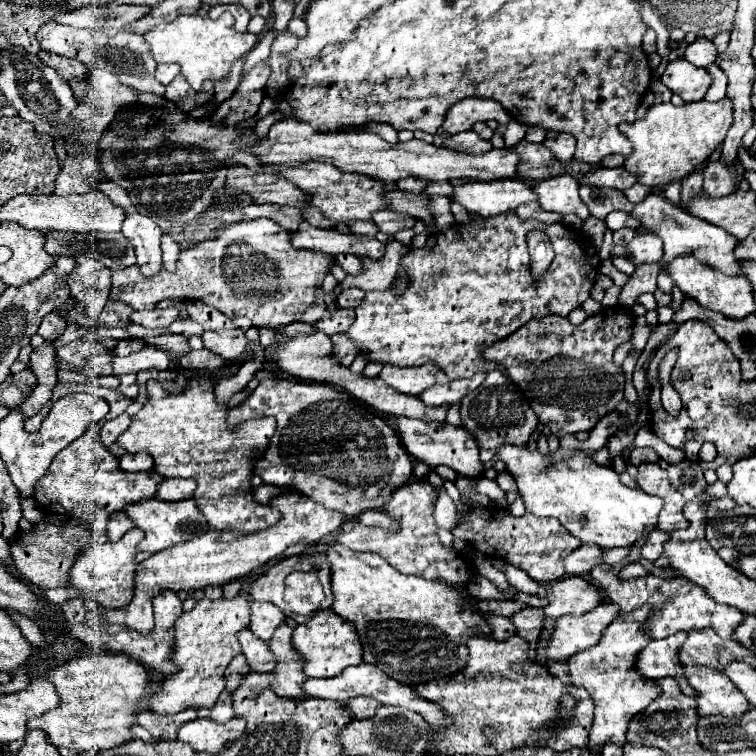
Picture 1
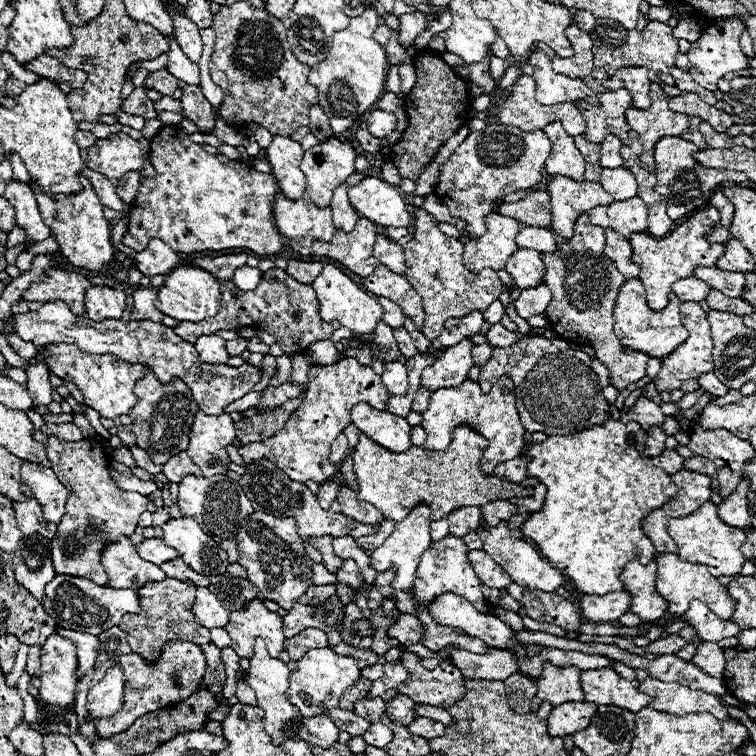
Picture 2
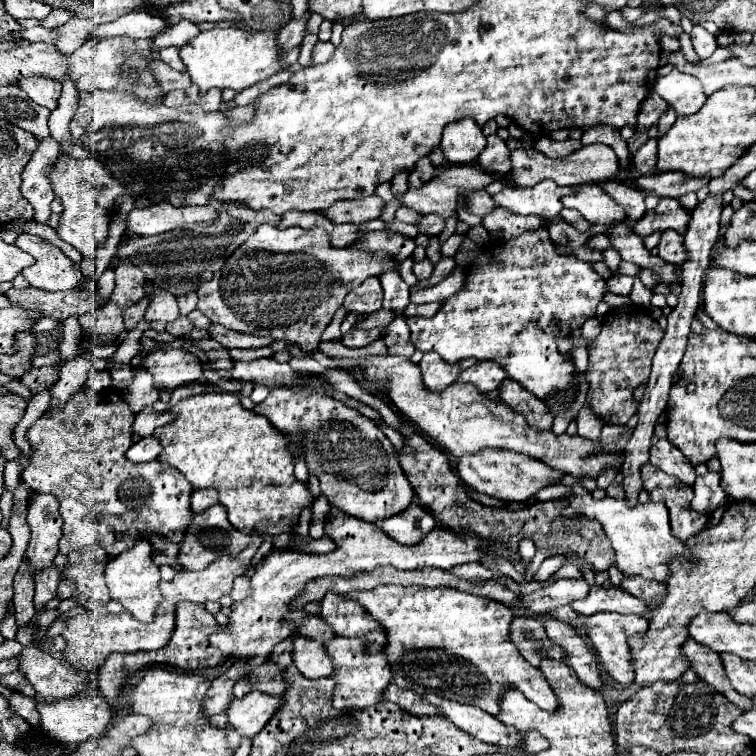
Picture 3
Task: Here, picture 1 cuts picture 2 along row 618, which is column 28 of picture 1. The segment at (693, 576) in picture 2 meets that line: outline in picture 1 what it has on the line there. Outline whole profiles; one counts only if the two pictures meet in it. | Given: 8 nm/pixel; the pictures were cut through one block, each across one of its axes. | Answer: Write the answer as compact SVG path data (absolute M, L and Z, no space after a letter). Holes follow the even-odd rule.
M100 652L94 656L82 656L54 668L48 680L62 692L62 704L56 710L46 712L40 718L28 722L28 728L40 728L48 732L54 746L66 746L70 750L102 751L134 740L130 728L136 724L136 714L144 708L146 690L152 684L150 672L126 654Z

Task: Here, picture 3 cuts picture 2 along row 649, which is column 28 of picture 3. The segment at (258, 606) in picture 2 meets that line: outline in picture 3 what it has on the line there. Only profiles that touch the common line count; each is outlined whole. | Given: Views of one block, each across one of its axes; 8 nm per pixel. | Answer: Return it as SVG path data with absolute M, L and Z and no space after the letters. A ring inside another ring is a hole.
M24 232L16 238L14 244L36 258L34 268L24 268L22 272L22 276L30 282L30 286L58 292L58 290L72 290L80 284L82 280L80 270L72 264L70 258L62 254L60 248L52 246L48 240Z

